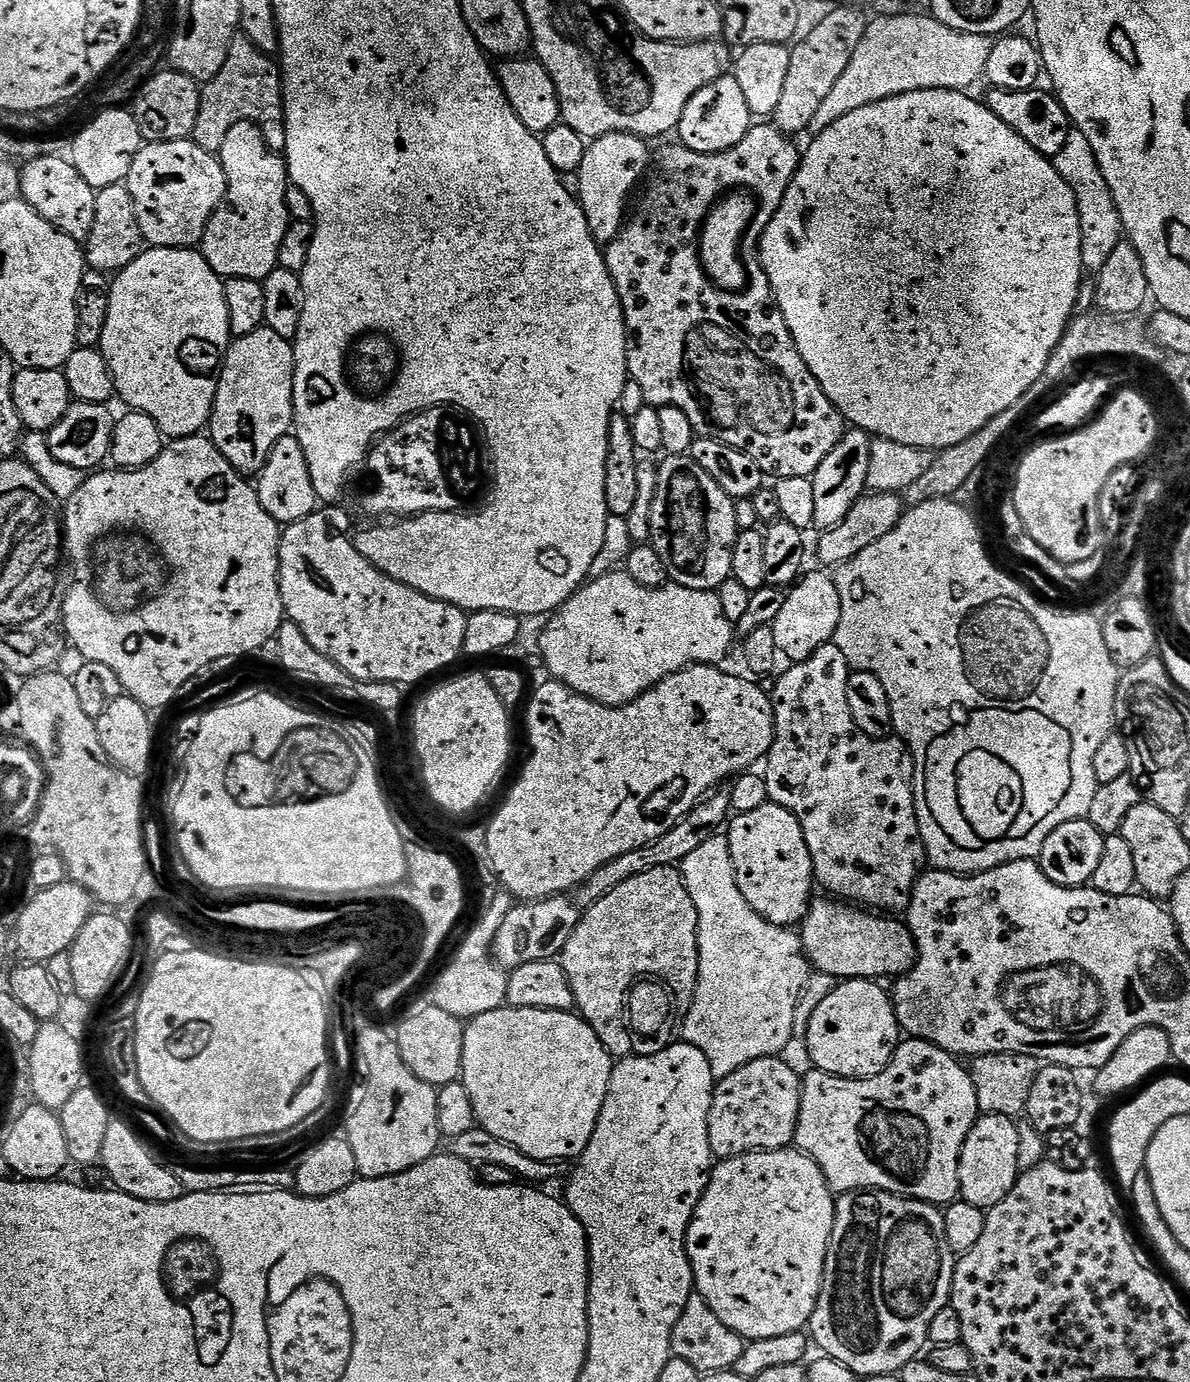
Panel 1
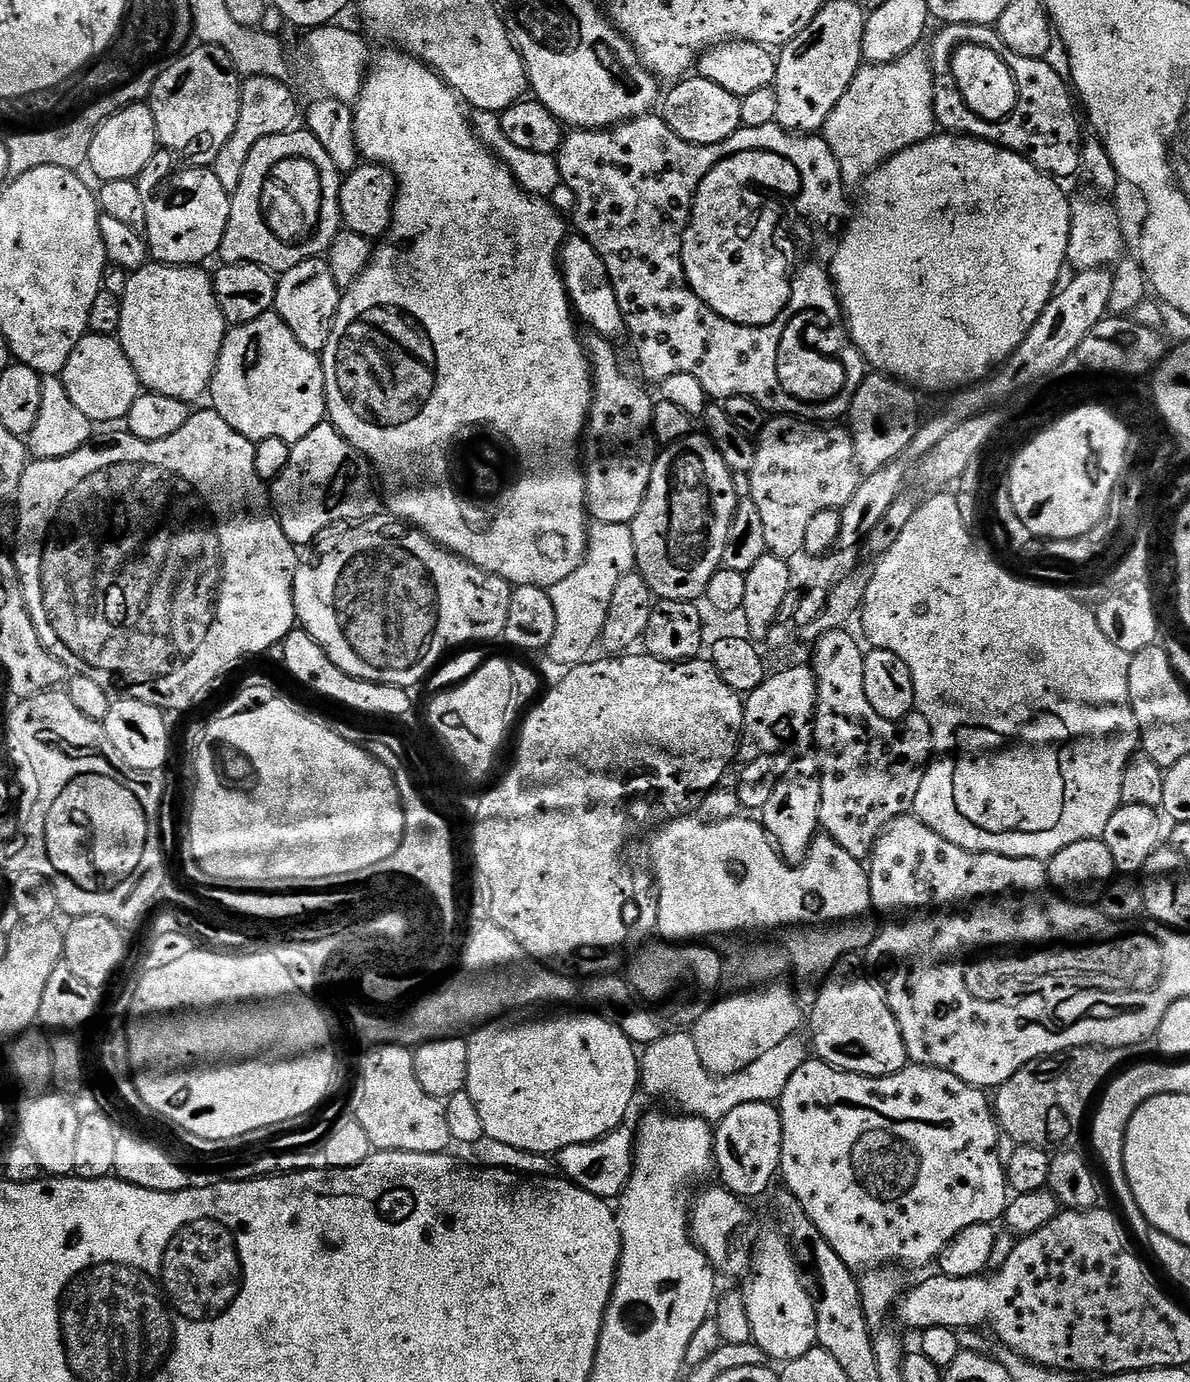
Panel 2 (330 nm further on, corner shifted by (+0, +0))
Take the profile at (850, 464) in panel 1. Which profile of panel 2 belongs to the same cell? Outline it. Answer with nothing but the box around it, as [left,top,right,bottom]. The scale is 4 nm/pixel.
[846,374,918,473]

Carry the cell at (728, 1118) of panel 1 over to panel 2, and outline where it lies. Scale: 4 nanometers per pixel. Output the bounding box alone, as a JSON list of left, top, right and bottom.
[714,1102,782,1198]

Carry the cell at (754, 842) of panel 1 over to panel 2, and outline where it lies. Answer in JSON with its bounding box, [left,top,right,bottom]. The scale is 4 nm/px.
[762,759,820,866]

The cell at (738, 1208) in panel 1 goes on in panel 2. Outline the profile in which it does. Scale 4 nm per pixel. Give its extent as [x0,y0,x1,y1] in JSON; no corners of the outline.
[742,1235,817,1362]

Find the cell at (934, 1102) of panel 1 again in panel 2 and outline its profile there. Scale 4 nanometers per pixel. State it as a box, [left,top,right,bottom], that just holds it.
[778,1058,1010,1270]

